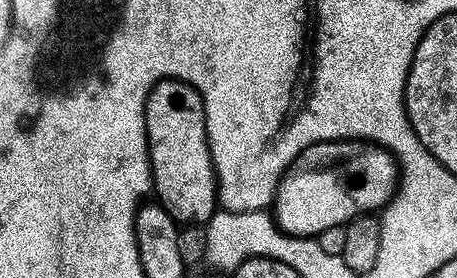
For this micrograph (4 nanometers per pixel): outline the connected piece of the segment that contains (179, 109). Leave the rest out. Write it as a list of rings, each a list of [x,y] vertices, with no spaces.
[[[160,79],[153,86],[145,102],[145,142],[149,144],[149,170],[153,172],[152,190],[155,192],[156,202],[165,207],[169,216],[177,220],[178,224],[208,223],[213,212],[219,207],[217,174],[213,171],[209,152],[203,101],[190,83],[183,83],[180,79]]]

